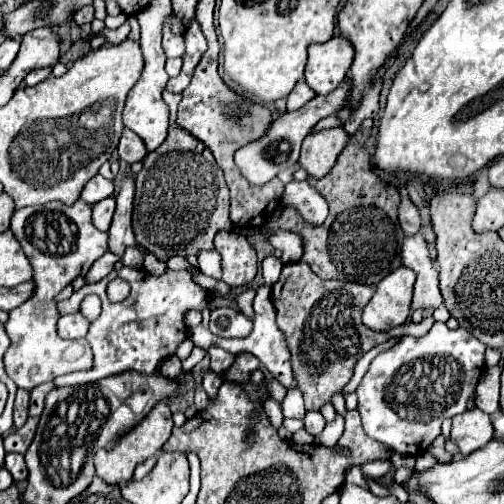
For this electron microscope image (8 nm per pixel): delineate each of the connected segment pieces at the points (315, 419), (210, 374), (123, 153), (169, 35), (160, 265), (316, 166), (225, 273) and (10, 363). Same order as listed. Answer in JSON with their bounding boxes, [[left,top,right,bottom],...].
[[304,412,326,436],[202,371,222,398],[118,128,146,164],[162,15,185,57],[140,246,166,274],[300,126,352,178],[214,230,258,288],[4,200,108,390]]

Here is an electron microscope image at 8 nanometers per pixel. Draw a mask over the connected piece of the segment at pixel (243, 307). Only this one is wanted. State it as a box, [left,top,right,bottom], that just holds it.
[238,288,256,320]

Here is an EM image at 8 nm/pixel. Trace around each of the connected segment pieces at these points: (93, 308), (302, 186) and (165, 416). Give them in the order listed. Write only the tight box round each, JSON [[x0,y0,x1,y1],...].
[[80,296,101,321],[282,180,328,226],[96,402,172,484]]

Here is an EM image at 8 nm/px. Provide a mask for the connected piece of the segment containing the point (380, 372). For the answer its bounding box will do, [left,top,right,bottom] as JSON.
[356,322,486,456]

